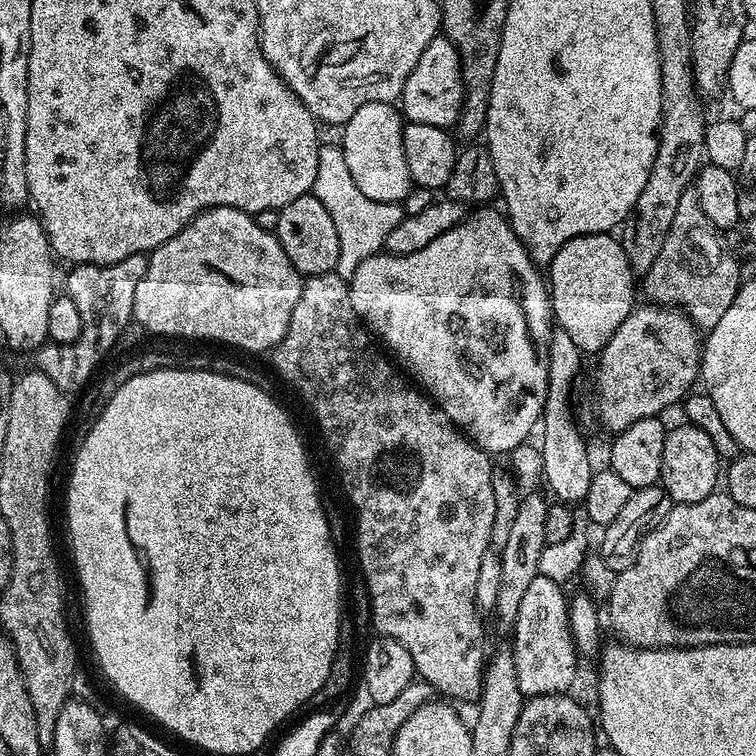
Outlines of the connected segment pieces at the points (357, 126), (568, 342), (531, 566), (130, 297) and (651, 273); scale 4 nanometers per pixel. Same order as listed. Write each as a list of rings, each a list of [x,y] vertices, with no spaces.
[[[366,102],[366,106],[354,110],[347,124],[343,125],[342,147],[350,178],[354,178],[354,186],[374,202],[401,203],[414,187],[410,169],[406,166],[406,150],[402,150],[405,123],[401,109],[395,103]]]
[[[559,326],[553,327],[552,336],[548,340],[548,389],[542,417],[544,437],[538,440],[538,447],[544,467],[543,483],[548,483],[549,490],[556,495],[553,497],[559,503],[569,506],[583,505],[594,471],[584,436],[579,426],[572,421],[572,387],[580,376],[580,359],[581,350],[574,346],[570,334],[566,334],[566,330]]]
[[[528,494],[528,496],[520,500],[518,514],[514,518],[514,526],[510,526],[510,538],[506,538],[506,546],[499,549],[498,555],[500,565],[502,566],[502,586],[498,589],[498,602],[494,609],[496,615],[496,624],[500,628],[515,629],[516,619],[518,618],[518,606],[522,603],[522,597],[525,596],[530,582],[534,582],[534,578],[540,575],[540,559],[546,550],[546,512],[548,510],[549,501],[543,500],[540,496],[532,496],[536,494]]]
[[[139,252],[130,254],[130,258],[122,258],[122,262],[77,264],[67,269],[66,295],[74,298],[78,314],[82,314],[82,334],[69,344],[45,342],[34,353],[35,367],[46,374],[46,378],[50,378],[54,386],[58,386],[66,394],[73,394],[95,374],[96,367],[107,358],[108,351],[115,346],[124,327],[133,323],[134,290],[138,290],[138,282],[142,282],[147,265],[148,256]]]
[[[695,187],[688,188],[678,201],[678,210],[674,222],[670,222],[670,234],[666,234],[666,242],[662,242],[662,251],[654,258],[654,266],[642,277],[643,299],[662,308],[679,308],[701,330],[718,326],[742,283],[740,264],[720,236],[723,236],[721,229],[706,218]]]

